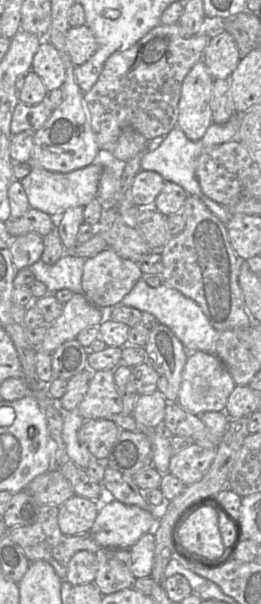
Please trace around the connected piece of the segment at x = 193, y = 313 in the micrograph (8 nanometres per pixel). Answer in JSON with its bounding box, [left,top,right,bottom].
[119,277,219,354]

